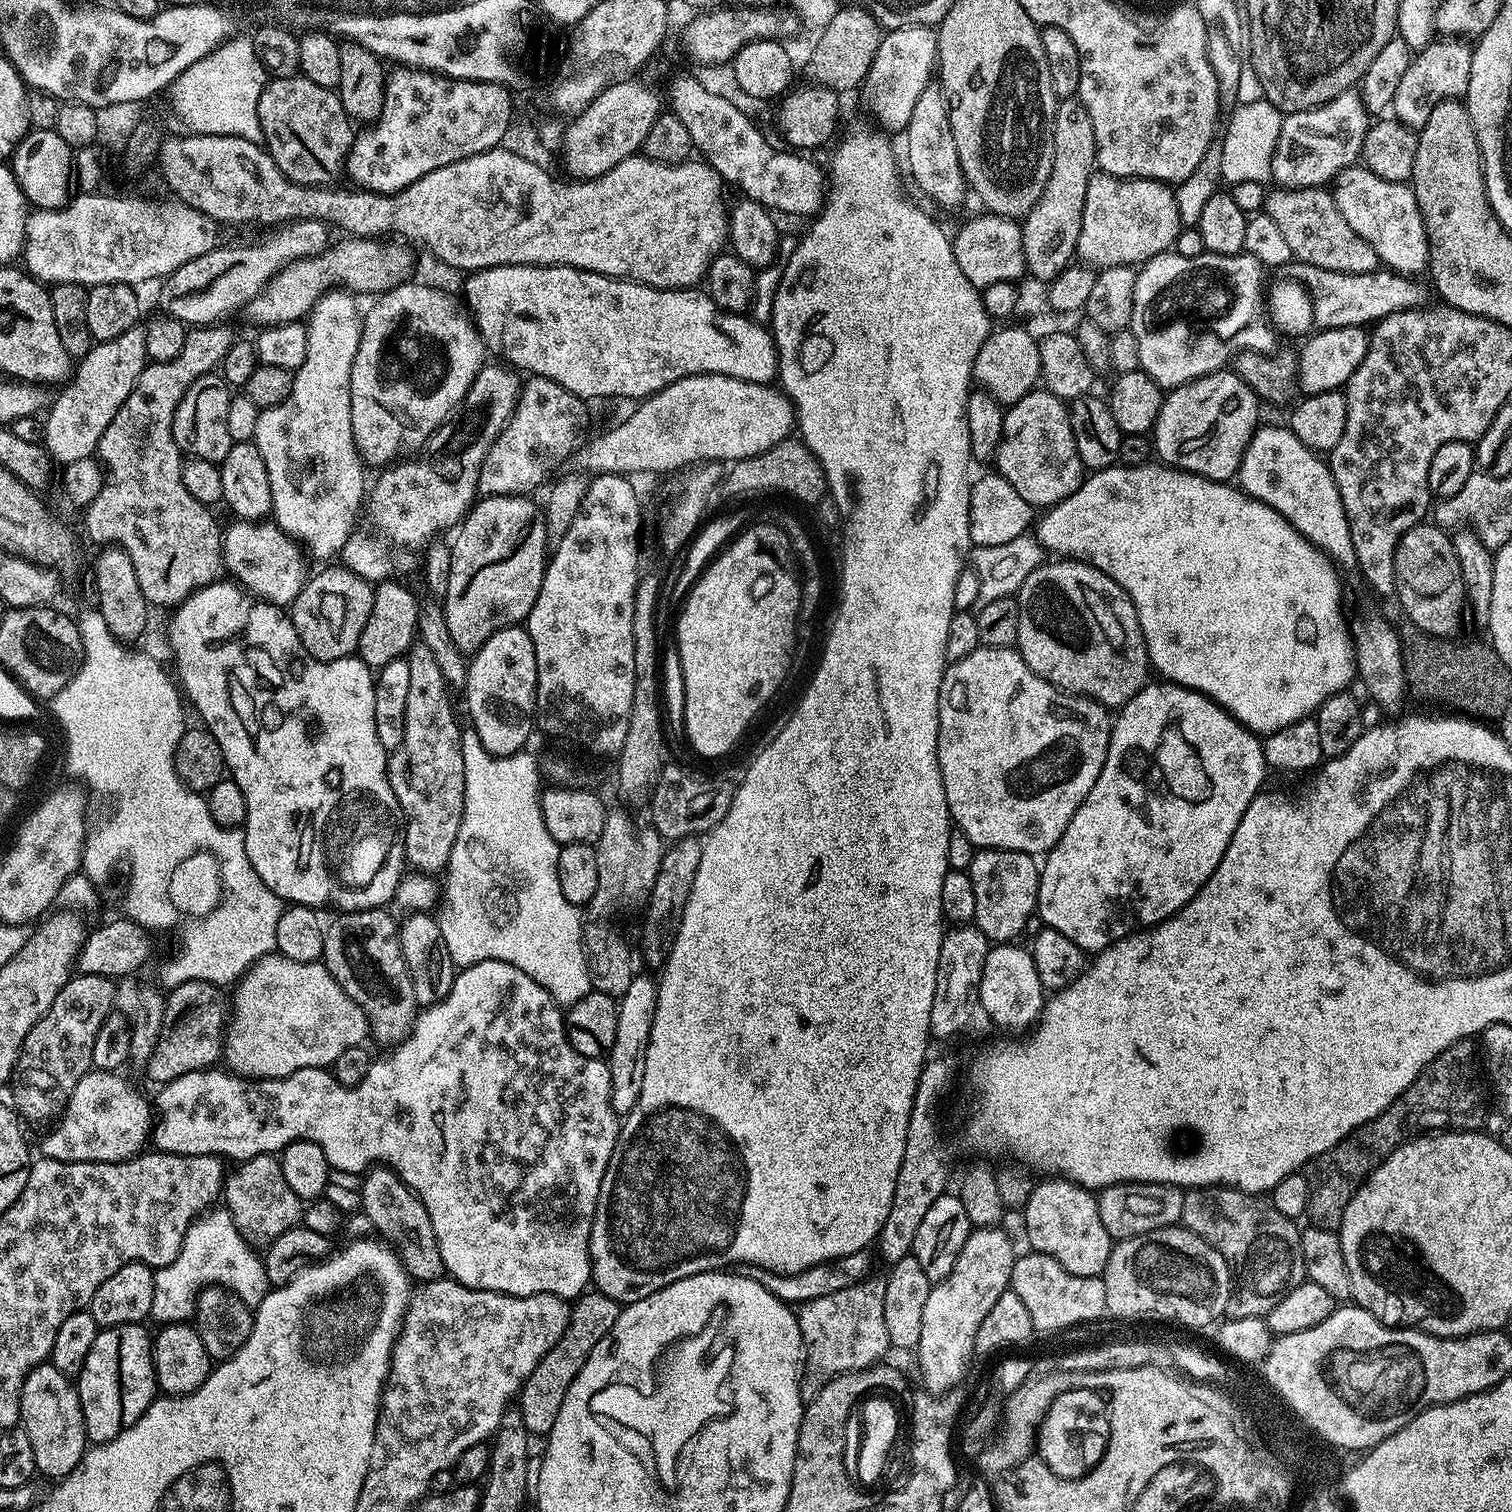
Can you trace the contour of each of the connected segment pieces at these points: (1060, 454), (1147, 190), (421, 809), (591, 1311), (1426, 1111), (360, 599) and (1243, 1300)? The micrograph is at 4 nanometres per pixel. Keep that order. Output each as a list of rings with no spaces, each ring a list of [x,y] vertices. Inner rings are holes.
[[[1047,390],[1027,392],[1004,413],[995,464],[995,471],[1036,510],[1047,509],[1074,494],[1086,479],[1086,469],[1075,444],[1069,405]]]
[[[1097,171],[1090,178],[1090,186],[1086,190],[1086,206],[1082,210],[1082,234],[1078,234],[1076,256],[1081,265],[1093,270],[1103,270],[1114,266],[1139,266],[1150,258],[1162,254],[1156,248],[1156,224],[1160,224],[1160,216],[1164,216],[1164,224],[1179,234],[1181,225],[1178,214],[1176,194],[1168,196],[1172,188],[1162,180],[1138,180],[1126,176],[1109,176]],[[1164,196],[1168,196],[1168,204],[1164,204]]]
[[[413,643],[412,653],[406,656],[410,666],[410,686],[406,693],[406,722],[402,742],[391,749],[388,758],[388,781],[400,803],[404,830],[404,858],[409,869],[420,874],[440,874],[448,867],[450,850],[454,850],[454,838],[458,838],[458,826],[462,826],[466,774],[462,766],[460,734],[462,724],[456,721],[452,709],[450,689],[442,678],[442,670],[430,654],[430,646]]]
[[[588,1290],[576,1297],[568,1314],[568,1325],[562,1330],[562,1338],[546,1350],[546,1354],[534,1366],[534,1370],[524,1380],[518,1393],[518,1407],[522,1414],[522,1422],[526,1422],[526,1430],[533,1437],[547,1437],[548,1431],[558,1419],[558,1410],[562,1410],[562,1398],[566,1398],[566,1390],[570,1390],[570,1382],[578,1378],[578,1370],[586,1366],[586,1358],[590,1358],[590,1350],[602,1342],[602,1338],[618,1322],[621,1305],[614,1298],[602,1294],[598,1290]]]
[[[1471,1039],[1460,1040],[1442,1050],[1442,1054],[1427,1064],[1418,1078],[1414,1078],[1412,1085],[1397,1100],[1390,1102],[1382,1114],[1355,1128],[1331,1150],[1312,1161],[1307,1173],[1308,1181],[1312,1184],[1307,1219],[1312,1219],[1309,1221],[1317,1228],[1339,1229],[1342,1214],[1364,1177],[1408,1140],[1415,1140],[1417,1136],[1425,1134],[1436,1134],[1441,1130],[1474,1132],[1483,1129],[1483,1087],[1478,1048]]]
[[[324,566],[316,577],[305,579],[304,589],[290,606],[290,615],[302,646],[319,660],[340,660],[343,656],[353,655],[362,643],[362,630],[370,618],[374,606],[373,585],[363,580],[349,568]]]
[[[1213,1186],[1211,1188],[1189,1188],[1184,1192],[1180,1220],[1182,1221],[1183,1227],[1187,1228],[1189,1232],[1198,1234],[1198,1238],[1202,1238],[1214,1250],[1218,1250],[1218,1254],[1222,1254],[1222,1258],[1232,1270],[1234,1277],[1234,1291],[1232,1297],[1228,1299],[1228,1310],[1226,1313],[1227,1319],[1250,1318],[1251,1316],[1267,1317],[1268,1312],[1274,1310],[1274,1306],[1278,1306],[1278,1302],[1282,1302],[1282,1298],[1286,1298],[1286,1294],[1290,1294],[1290,1290],[1294,1290],[1294,1286],[1305,1283],[1306,1277],[1304,1274],[1304,1263],[1302,1262],[1302,1246],[1300,1245],[1301,1229],[1298,1227],[1297,1221],[1286,1218],[1286,1214],[1278,1214],[1278,1210],[1274,1210],[1271,1199],[1265,1198],[1260,1194],[1239,1192],[1236,1188],[1226,1188],[1223,1186]]]

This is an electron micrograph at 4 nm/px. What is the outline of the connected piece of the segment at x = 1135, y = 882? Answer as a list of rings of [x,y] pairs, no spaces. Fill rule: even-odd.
[[[1159,683],[1145,684],[1142,690],[1138,690],[1138,694],[1134,694],[1134,698],[1130,698],[1130,702],[1126,702],[1124,707],[1115,713],[1106,762],[1098,774],[1098,782],[1094,782],[1082,806],[1078,806],[1074,818],[1070,818],[1070,826],[1066,826],[1062,838],[1058,838],[1056,845],[1042,860],[1040,889],[1036,899],[1039,919],[1043,927],[1058,930],[1058,934],[1066,934],[1070,942],[1074,942],[1088,954],[1102,952],[1114,942],[1125,940],[1133,932],[1160,924],[1178,910],[1182,910],[1182,906],[1186,906],[1186,902],[1190,902],[1190,898],[1194,898],[1194,894],[1202,890],[1210,874],[1214,874],[1218,862],[1222,862],[1222,854],[1226,854],[1226,846],[1230,846],[1230,838],[1234,838],[1234,830],[1238,830],[1238,822],[1242,822],[1242,814],[1246,814],[1246,806],[1250,806],[1256,793],[1265,787],[1264,745],[1257,733],[1239,724],[1209,696],[1184,688],[1180,684]]]

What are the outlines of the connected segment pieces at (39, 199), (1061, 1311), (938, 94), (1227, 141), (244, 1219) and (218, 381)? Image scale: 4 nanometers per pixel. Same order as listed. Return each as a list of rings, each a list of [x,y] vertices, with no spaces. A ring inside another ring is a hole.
[[[32,128],[24,137],[22,142],[16,147],[15,152],[10,157],[10,167],[12,173],[16,175],[18,186],[22,190],[25,201],[33,209],[41,208],[63,208],[70,199],[70,191],[74,184],[74,150],[54,130],[42,130]]]
[[[1029,1251],[1028,1256],[1017,1255],[1012,1271],[1010,1290],[1022,1298],[1026,1311],[1030,1313],[1030,1322],[1037,1333],[1056,1332],[1059,1328],[1068,1328],[1071,1324],[1084,1324],[1087,1320],[1096,1320],[1106,1312],[1106,1286],[1099,1276],[1079,1276],[1070,1274],[1054,1258],[1044,1256],[1040,1252]]]
[[[933,82],[929,84],[928,89],[922,94],[922,98],[918,98],[917,104],[914,105],[914,114],[910,114],[910,122],[908,123],[906,131],[903,133],[904,144],[908,147],[908,168],[906,164],[906,172],[912,175],[912,180],[937,204],[940,208],[960,208],[964,204],[964,199],[969,199],[970,189],[968,181],[964,179],[964,171],[958,162],[958,146],[954,146],[954,130],[950,130],[950,114],[948,113],[948,103],[946,102],[946,94],[944,89],[940,87],[939,83]]]
[[[1263,98],[1242,104],[1233,112],[1218,148],[1220,177],[1225,183],[1233,185],[1238,182],[1258,182],[1265,185],[1271,181],[1273,154],[1281,134],[1283,117],[1284,114],[1279,108]]]
[[[275,1155],[255,1156],[249,1160],[241,1160],[233,1168],[236,1169],[233,1172],[231,1169],[224,1178],[222,1204],[228,1209],[234,1226],[238,1226],[238,1230],[247,1244],[253,1246],[273,1244],[282,1233],[301,1223],[302,1201],[298,1194],[294,1194],[294,1190],[290,1190],[289,1184],[286,1183],[286,1174],[282,1174],[282,1166]]]
[[[209,374],[192,383],[176,408],[172,427],[174,442],[185,457],[219,464],[230,454],[234,441],[230,438],[230,430],[226,430],[226,414],[230,414],[232,398],[228,383],[219,374]]]

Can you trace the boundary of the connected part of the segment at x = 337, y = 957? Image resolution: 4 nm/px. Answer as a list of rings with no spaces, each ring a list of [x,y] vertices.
[[[387,907],[360,908],[357,912],[341,911],[340,916],[331,925],[324,929],[324,955],[322,963],[330,970],[330,974],[342,986],[354,1002],[366,1014],[368,1019],[368,1030],[371,1039],[392,1040],[399,1042],[407,1036],[412,1029],[413,1022],[418,1015],[418,1005],[414,994],[414,982],[410,978],[410,970],[406,966],[406,958],[402,958],[402,946],[400,945],[400,930],[397,917],[388,913]]]

